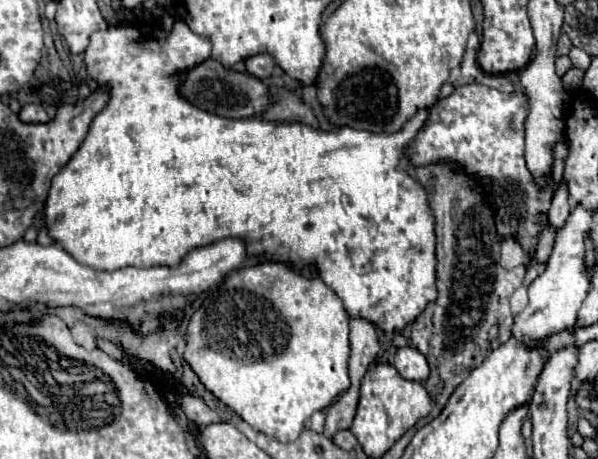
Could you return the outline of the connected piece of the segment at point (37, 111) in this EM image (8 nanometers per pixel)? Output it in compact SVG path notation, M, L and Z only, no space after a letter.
M29 103L29 105L25 105L25 107L21 109L19 119L21 119L23 123L47 123L47 121L49 121L45 109L43 109L41 105L33 105L33 103Z

